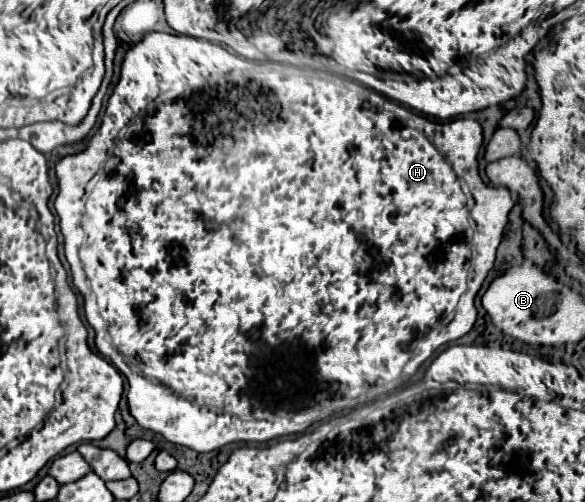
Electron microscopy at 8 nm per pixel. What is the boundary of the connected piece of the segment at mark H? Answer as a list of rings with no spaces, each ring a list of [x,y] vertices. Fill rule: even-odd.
[[[155,31],[147,33],[145,39],[141,43],[137,43],[135,47],[131,47],[127,51],[125,59],[123,59],[121,79],[115,85],[113,95],[107,101],[107,109],[105,109],[101,127],[95,131],[95,135],[91,139],[87,139],[83,151],[67,155],[55,165],[57,179],[59,179],[59,195],[55,199],[55,211],[59,215],[61,233],[65,237],[65,257],[69,261],[69,265],[71,265],[73,285],[85,297],[85,317],[89,319],[89,325],[95,329],[97,351],[103,357],[111,359],[111,363],[129,381],[129,393],[127,393],[129,411],[137,419],[137,423],[141,427],[153,431],[153,433],[163,435],[171,443],[177,443],[177,445],[183,445],[183,447],[189,447],[189,449],[195,449],[195,451],[201,451],[201,453],[215,451],[215,449],[219,449],[219,447],[223,447],[227,443],[235,443],[235,441],[259,441],[259,443],[263,443],[263,441],[271,441],[275,437],[301,433],[309,425],[329,417],[331,413],[337,413],[341,409],[353,409],[357,405],[365,405],[365,403],[369,403],[369,401],[373,401],[373,399],[377,399],[381,395],[391,393],[393,389],[403,385],[407,381],[407,377],[411,377],[441,345],[445,345],[449,341],[455,341],[455,339],[463,337],[465,333],[469,333],[473,323],[477,321],[475,297],[477,297],[487,273],[491,271],[491,267],[495,263],[495,251],[497,251],[497,247],[501,243],[501,237],[503,237],[503,231],[505,231],[505,225],[507,225],[507,215],[515,205],[515,195],[507,187],[491,187],[481,179],[481,173],[479,173],[481,147],[483,147],[483,129],[475,119],[431,121],[427,117],[411,113],[409,109],[389,101],[387,97],[375,93],[373,89],[369,89],[365,85],[357,85],[357,81],[351,81],[351,79],[327,73],[327,71],[313,71],[313,69],[297,71],[291,65],[281,65],[281,63],[273,63],[273,61],[263,61],[263,63],[247,61],[243,57],[235,57],[233,53],[229,53],[225,47],[221,47],[217,43],[209,43],[209,41],[201,41],[201,39],[193,39],[193,37],[183,37],[183,35],[171,35],[171,33],[155,33]],[[423,337],[427,337],[427,345],[411,345],[413,341],[419,341]]]

